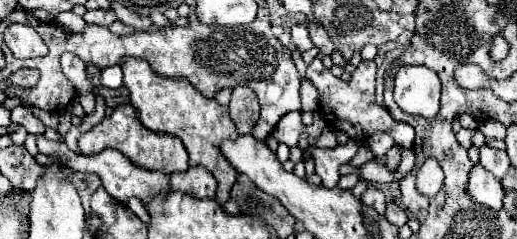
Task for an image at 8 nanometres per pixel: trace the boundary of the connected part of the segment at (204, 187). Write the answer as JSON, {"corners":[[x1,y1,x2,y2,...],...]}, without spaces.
{"corners":[[190,167,184,173,170,175,170,187,180,193,202,197,214,197,216,193,216,179,204,167]]}

